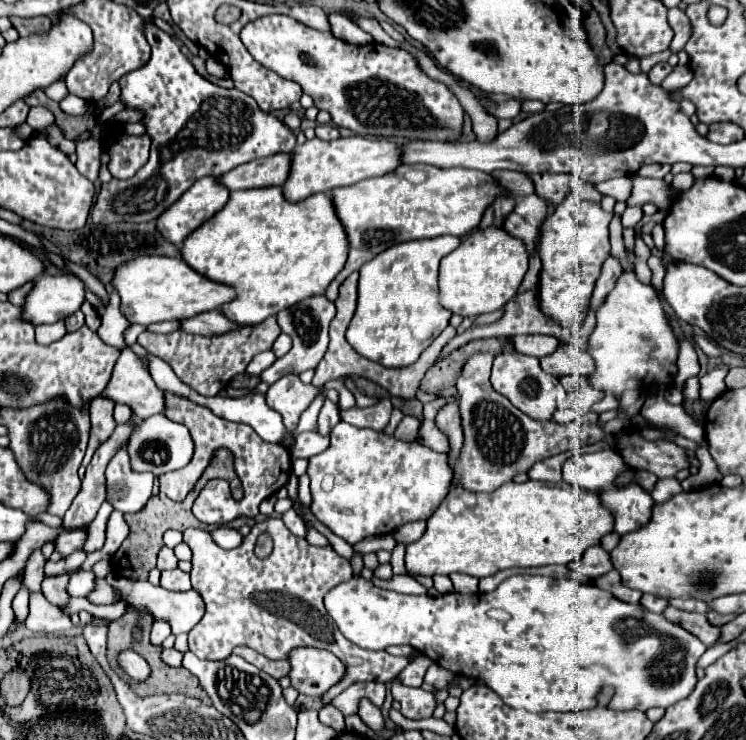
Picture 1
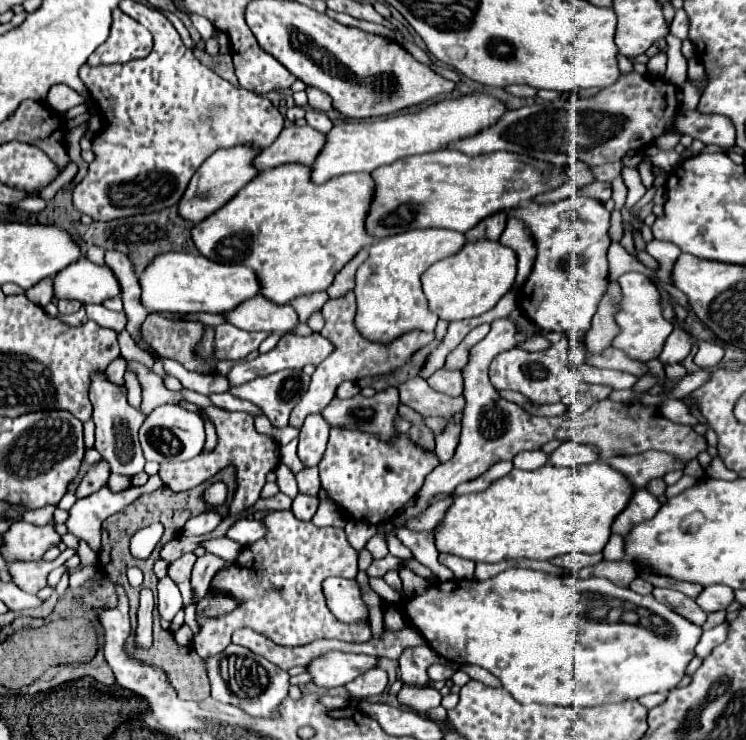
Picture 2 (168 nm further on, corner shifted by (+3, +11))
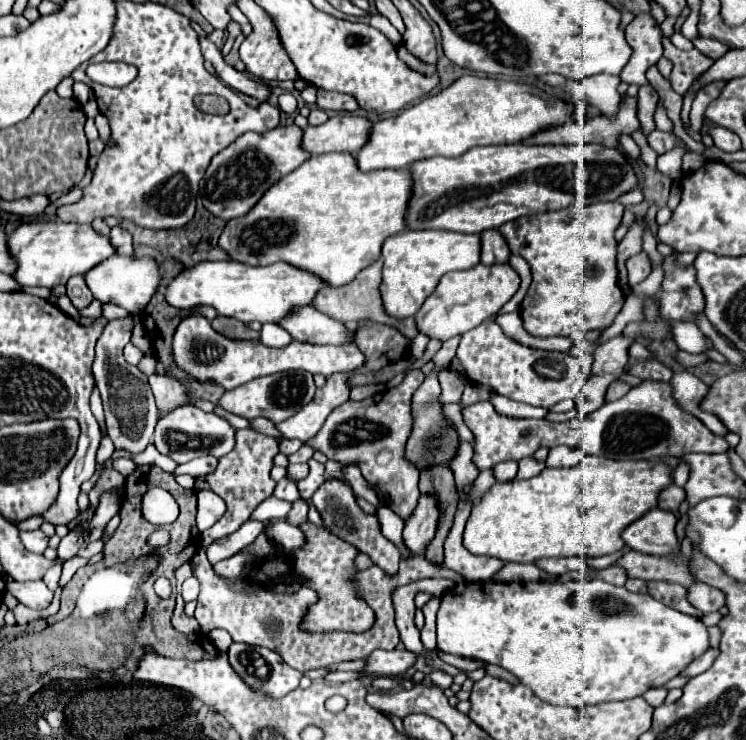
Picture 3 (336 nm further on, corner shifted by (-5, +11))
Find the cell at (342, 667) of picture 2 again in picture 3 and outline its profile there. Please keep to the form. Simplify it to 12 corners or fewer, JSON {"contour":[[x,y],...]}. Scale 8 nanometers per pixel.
{"contour":[[379,650],[363,672],[405,674],[417,660],[409,650]]}

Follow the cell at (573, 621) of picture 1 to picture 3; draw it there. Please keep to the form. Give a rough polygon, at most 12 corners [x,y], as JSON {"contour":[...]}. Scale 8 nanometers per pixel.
{"contour":[[603,580],[457,584],[437,650],[543,702],[641,696],[699,618]]}

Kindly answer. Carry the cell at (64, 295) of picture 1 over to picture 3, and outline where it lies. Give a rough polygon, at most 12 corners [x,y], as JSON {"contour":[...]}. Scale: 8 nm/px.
{"contour":[[115,256],[87,272],[99,302],[139,314],[161,282],[151,256]]}

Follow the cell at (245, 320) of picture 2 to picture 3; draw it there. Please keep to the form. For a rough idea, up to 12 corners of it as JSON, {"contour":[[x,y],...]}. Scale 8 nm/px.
{"contour":[[311,308],[281,324],[295,340],[355,344],[343,322]]}

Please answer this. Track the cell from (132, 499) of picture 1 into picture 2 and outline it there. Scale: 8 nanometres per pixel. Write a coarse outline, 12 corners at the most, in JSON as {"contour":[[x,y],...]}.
{"contour":[[91,382],[95,450],[111,472],[135,476],[143,416],[125,388]]}

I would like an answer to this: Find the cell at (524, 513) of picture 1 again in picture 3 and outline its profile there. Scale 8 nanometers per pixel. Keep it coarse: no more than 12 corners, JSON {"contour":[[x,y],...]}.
{"contour":[[585,456],[495,484],[463,544],[505,562],[605,556],[673,470]]}

